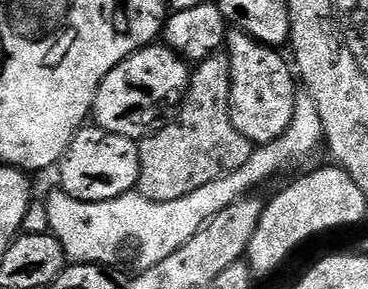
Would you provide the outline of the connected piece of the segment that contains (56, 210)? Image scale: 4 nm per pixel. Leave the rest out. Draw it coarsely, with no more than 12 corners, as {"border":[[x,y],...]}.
{"border":[[310,95],[244,168],[180,200],[44,198],[71,263],[147,270],[323,146]]}

